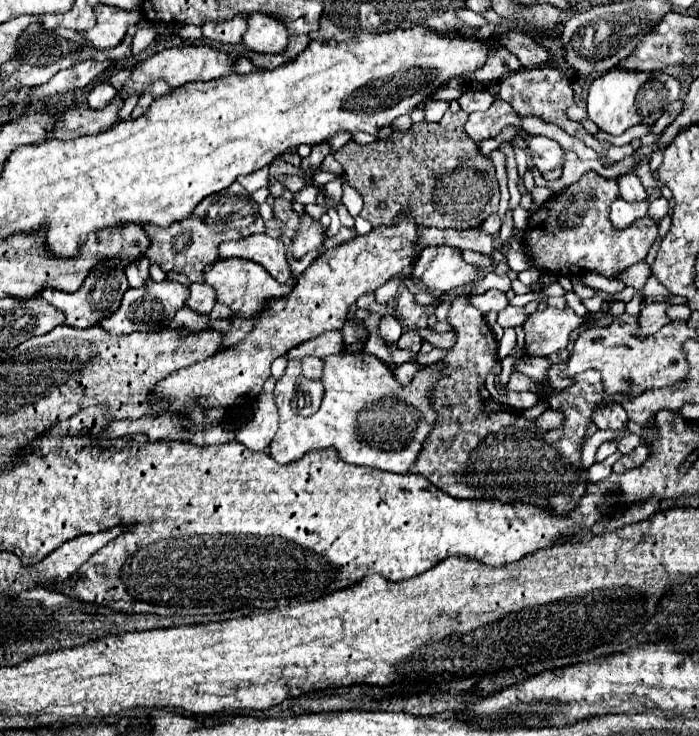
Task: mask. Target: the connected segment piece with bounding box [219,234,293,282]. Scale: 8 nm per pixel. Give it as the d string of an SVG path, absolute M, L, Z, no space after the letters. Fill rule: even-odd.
M253 234L237 242L221 242L219 258L227 256L251 258L253 262L261 264L277 282L287 282L293 276L287 262L287 248L281 240L267 234Z

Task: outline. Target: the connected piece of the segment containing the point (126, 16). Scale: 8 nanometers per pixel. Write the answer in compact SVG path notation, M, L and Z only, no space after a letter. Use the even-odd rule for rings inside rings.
M105 4L95 6L95 16L97 16L95 28L91 28L87 32L81 32L85 42L95 46L95 48L117 46L123 40L127 28L131 24L137 24L143 18L143 14L127 12L127 10L105 6Z

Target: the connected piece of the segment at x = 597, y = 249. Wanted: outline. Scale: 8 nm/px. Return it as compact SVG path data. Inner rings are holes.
M585 172L579 182L551 196L529 216L523 246L535 268L547 274L573 276L597 272L609 280L641 262L657 238L657 224L648 217L635 221L627 230L613 230L609 222L611 202L619 198L617 178L609 180L597 172Z

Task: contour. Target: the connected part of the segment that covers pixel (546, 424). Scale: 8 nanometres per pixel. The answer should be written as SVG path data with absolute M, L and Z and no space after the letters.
M546 410L542 415L540 415L535 422L538 422L539 428L542 430L551 430L560 427L563 424L564 415L561 413L560 421L560 412Z

